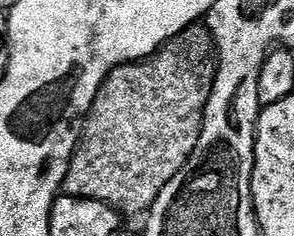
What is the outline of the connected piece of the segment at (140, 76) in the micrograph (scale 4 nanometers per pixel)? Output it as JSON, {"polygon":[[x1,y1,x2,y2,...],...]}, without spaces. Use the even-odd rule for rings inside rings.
{"polygon":[[202,23,189,25,145,61,131,61,112,70,86,114,65,192,108,203,122,215,145,214,188,163,217,74,218,49]]}

